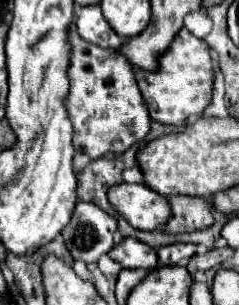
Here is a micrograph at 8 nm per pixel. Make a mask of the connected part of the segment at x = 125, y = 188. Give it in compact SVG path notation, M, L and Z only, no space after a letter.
M116 184L108 192L110 204L138 230L158 230L170 220L170 202L146 184Z

